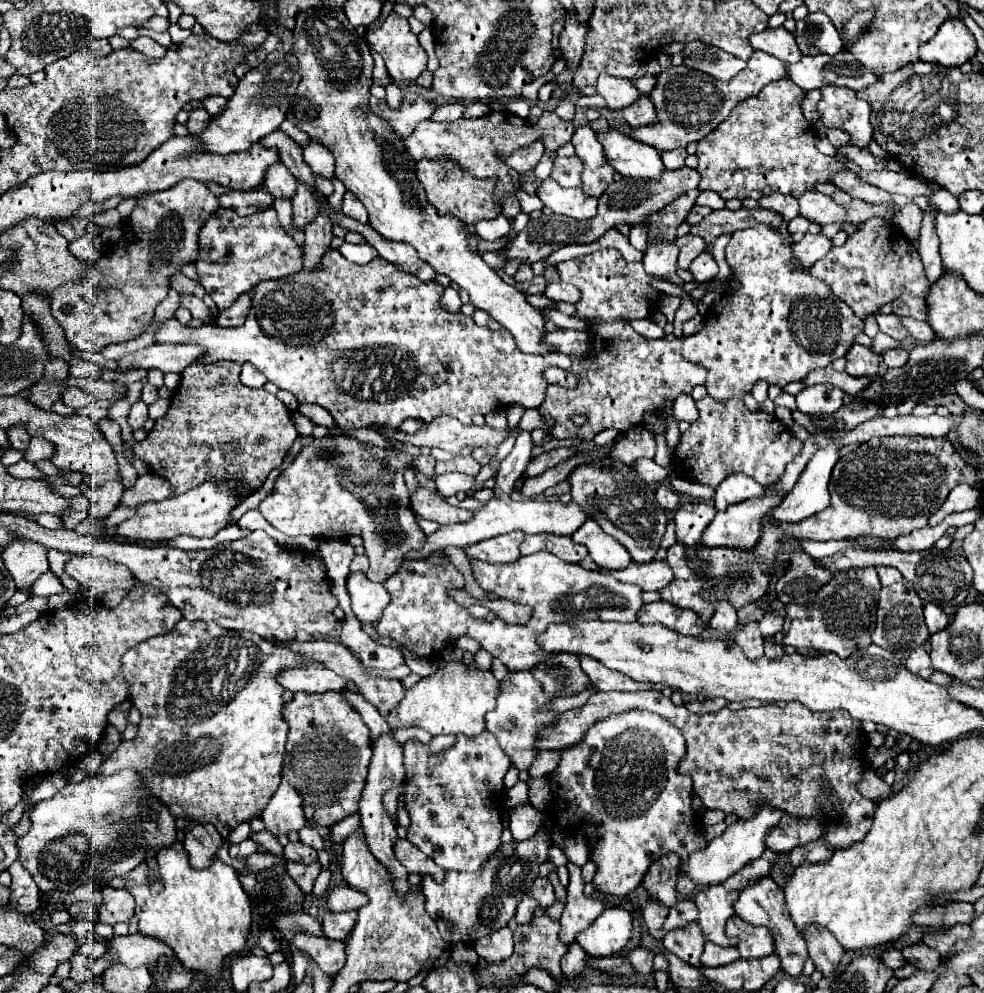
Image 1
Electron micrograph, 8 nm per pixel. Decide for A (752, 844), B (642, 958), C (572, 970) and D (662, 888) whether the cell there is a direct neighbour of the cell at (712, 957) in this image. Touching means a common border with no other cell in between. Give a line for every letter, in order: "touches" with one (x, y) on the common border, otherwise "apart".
A: apart
B: apart
C: apart
D: apart

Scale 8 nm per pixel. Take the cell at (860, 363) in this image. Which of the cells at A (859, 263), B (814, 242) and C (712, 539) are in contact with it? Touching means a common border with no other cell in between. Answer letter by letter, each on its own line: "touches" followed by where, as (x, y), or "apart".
A: apart
B: apart
C: apart

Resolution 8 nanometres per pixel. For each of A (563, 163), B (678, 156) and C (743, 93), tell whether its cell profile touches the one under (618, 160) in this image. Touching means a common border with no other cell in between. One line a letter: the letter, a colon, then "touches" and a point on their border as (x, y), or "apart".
A: apart
B: touches (662, 160)
C: touches (643, 142)

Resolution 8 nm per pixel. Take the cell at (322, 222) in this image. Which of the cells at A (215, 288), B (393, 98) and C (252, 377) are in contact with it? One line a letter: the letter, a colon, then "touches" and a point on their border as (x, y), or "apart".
A: touches (302, 257)
B: apart
C: apart

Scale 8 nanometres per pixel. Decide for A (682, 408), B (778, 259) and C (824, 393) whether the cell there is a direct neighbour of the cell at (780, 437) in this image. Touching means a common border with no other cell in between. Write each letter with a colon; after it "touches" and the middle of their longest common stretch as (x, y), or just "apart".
A: touches (697, 412)
B: touches (723, 401)
C: apart

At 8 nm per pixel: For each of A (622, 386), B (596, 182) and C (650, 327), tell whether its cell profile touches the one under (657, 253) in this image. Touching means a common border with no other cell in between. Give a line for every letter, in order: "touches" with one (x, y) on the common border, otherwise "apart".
A: touches (645, 271)
B: apart
C: apart

